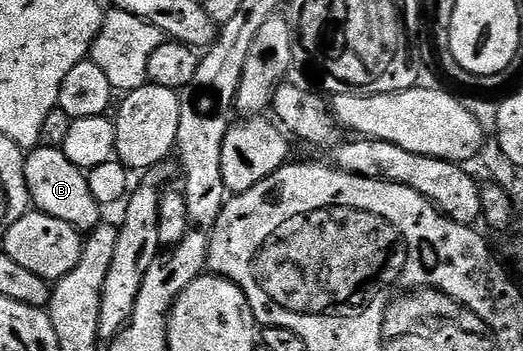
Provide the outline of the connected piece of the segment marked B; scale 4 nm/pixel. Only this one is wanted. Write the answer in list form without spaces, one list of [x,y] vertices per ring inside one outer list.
[[[35,148],[25,154],[26,186],[30,192],[33,208],[56,219],[64,219],[74,229],[91,231],[103,224],[103,206],[89,190],[89,179],[83,170],[74,166],[61,149]]]

